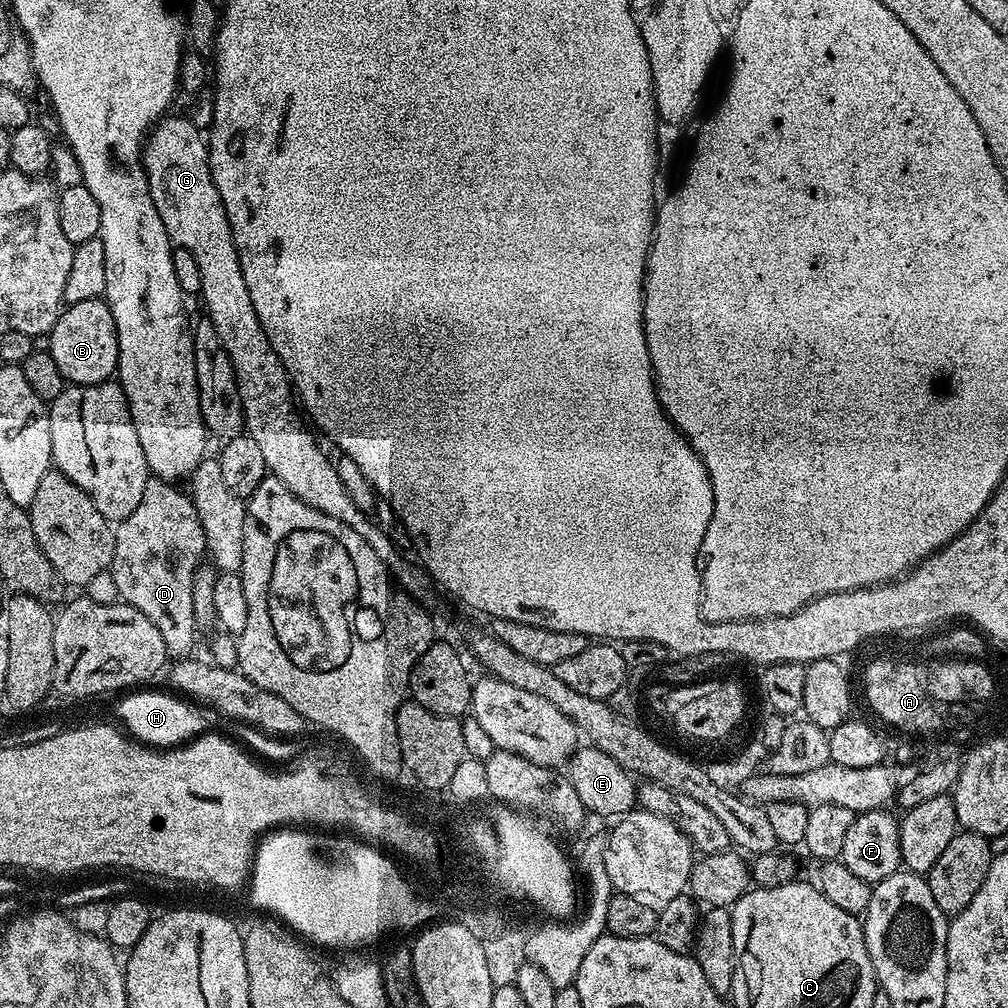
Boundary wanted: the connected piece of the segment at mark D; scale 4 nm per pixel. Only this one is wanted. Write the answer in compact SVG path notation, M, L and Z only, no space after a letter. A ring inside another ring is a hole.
M149 478L146 482L146 490L142 490L142 502L138 502L134 514L130 514L125 520L115 525L116 541L114 542L114 558L112 559L111 574L114 583L118 586L120 600L125 604L134 606L162 634L162 642L166 642L169 653L173 657L180 658L192 648L196 640L198 625L194 618L194 594L192 583L194 582L194 570L201 563L205 555L205 536L202 522L199 521L198 510L187 491L179 492L175 483L159 478Z

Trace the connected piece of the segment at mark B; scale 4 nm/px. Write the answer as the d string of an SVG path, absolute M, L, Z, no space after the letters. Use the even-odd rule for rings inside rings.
M103 299L67 305L56 319L50 339L54 362L58 362L58 370L69 385L103 384L111 377L108 376L111 372L113 375L117 371L120 353L118 334L114 326L114 314L110 314Z

